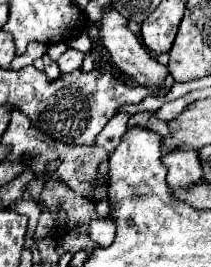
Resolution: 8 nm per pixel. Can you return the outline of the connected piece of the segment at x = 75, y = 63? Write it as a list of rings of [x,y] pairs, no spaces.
[[[68,49],[60,59],[58,59],[58,67],[62,73],[72,73],[76,69],[82,67],[82,61],[84,61],[84,53],[76,51],[76,49]]]

